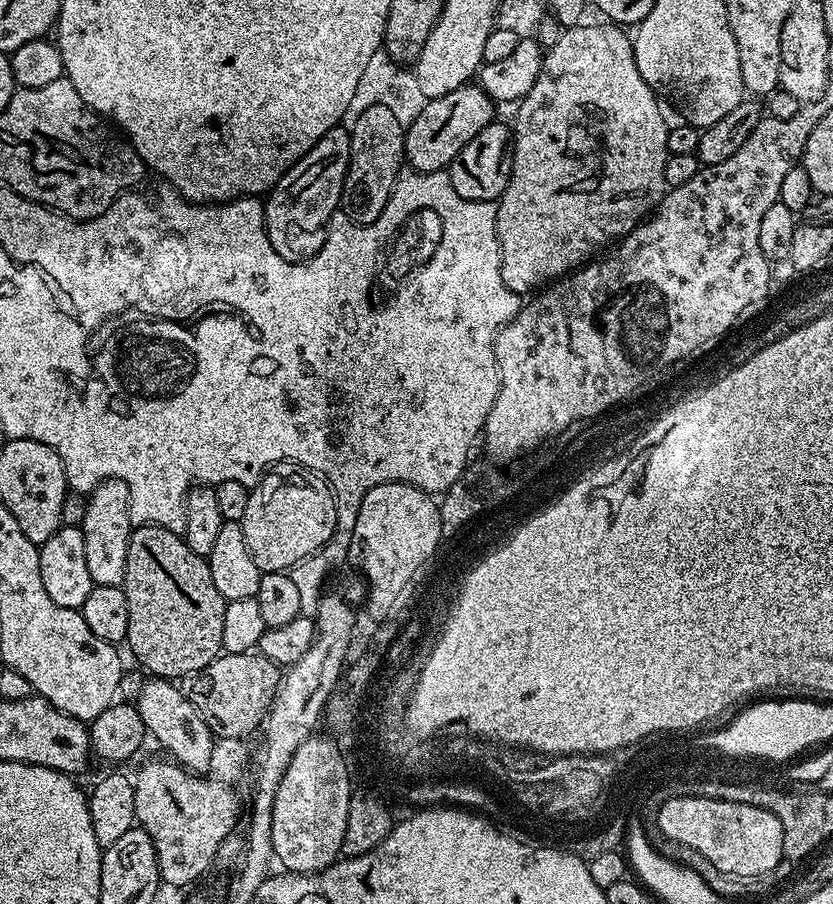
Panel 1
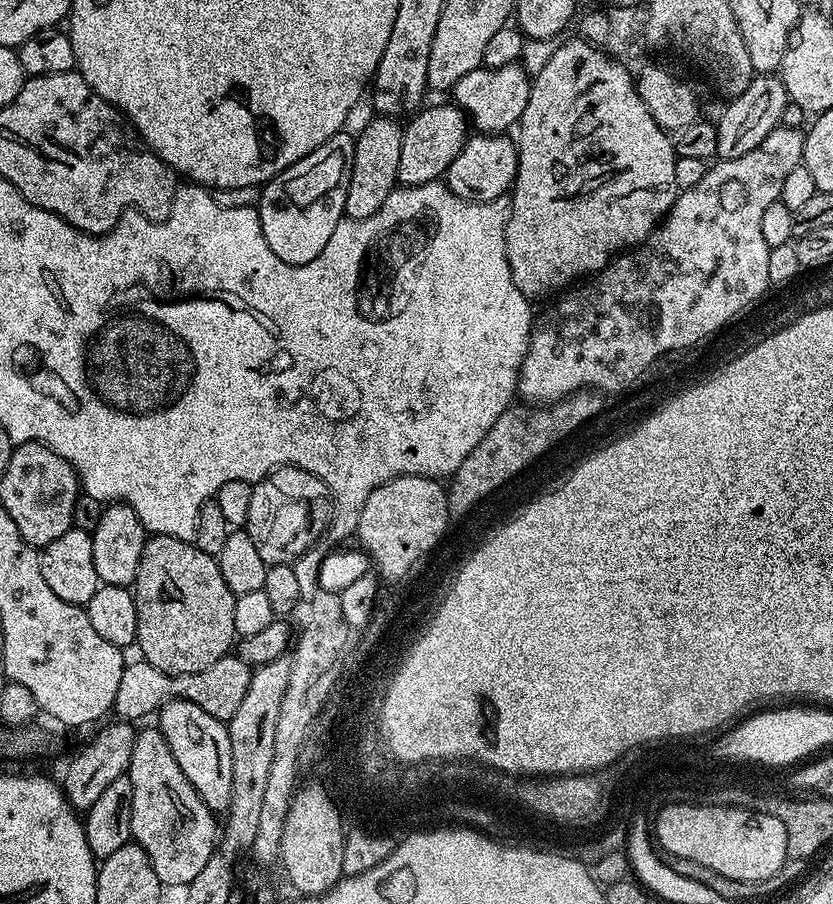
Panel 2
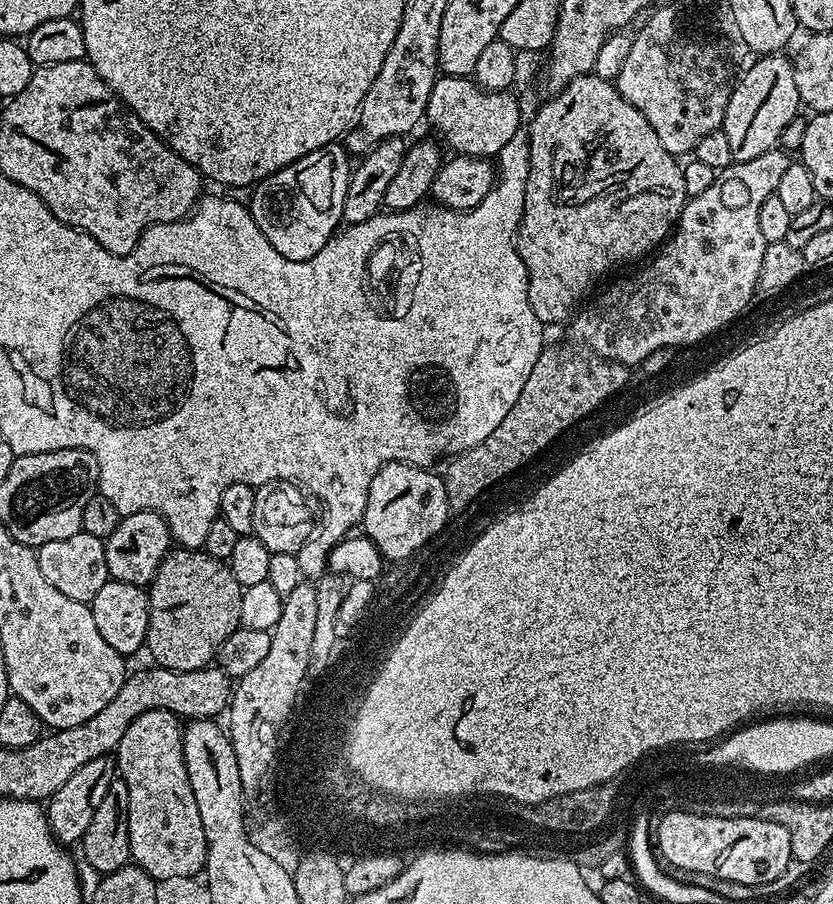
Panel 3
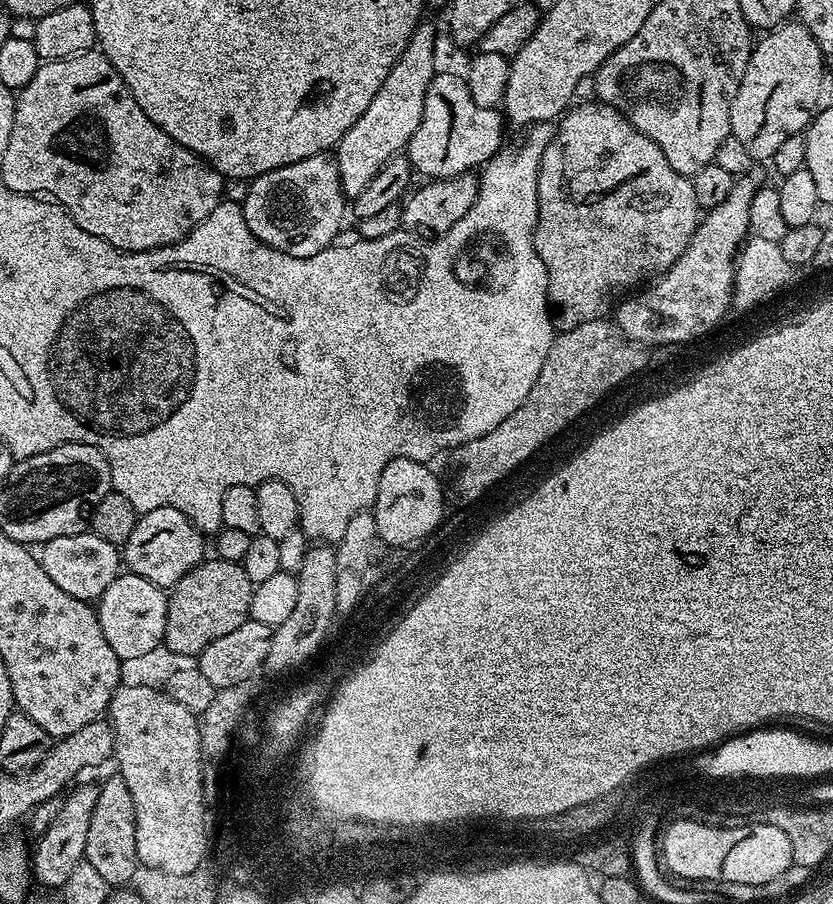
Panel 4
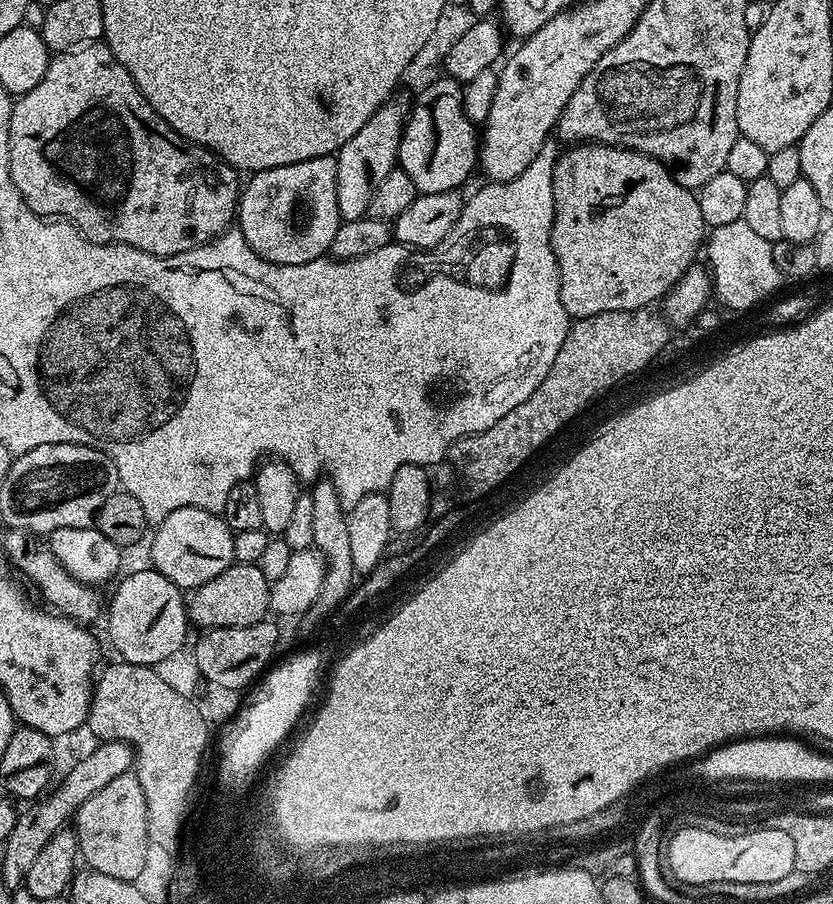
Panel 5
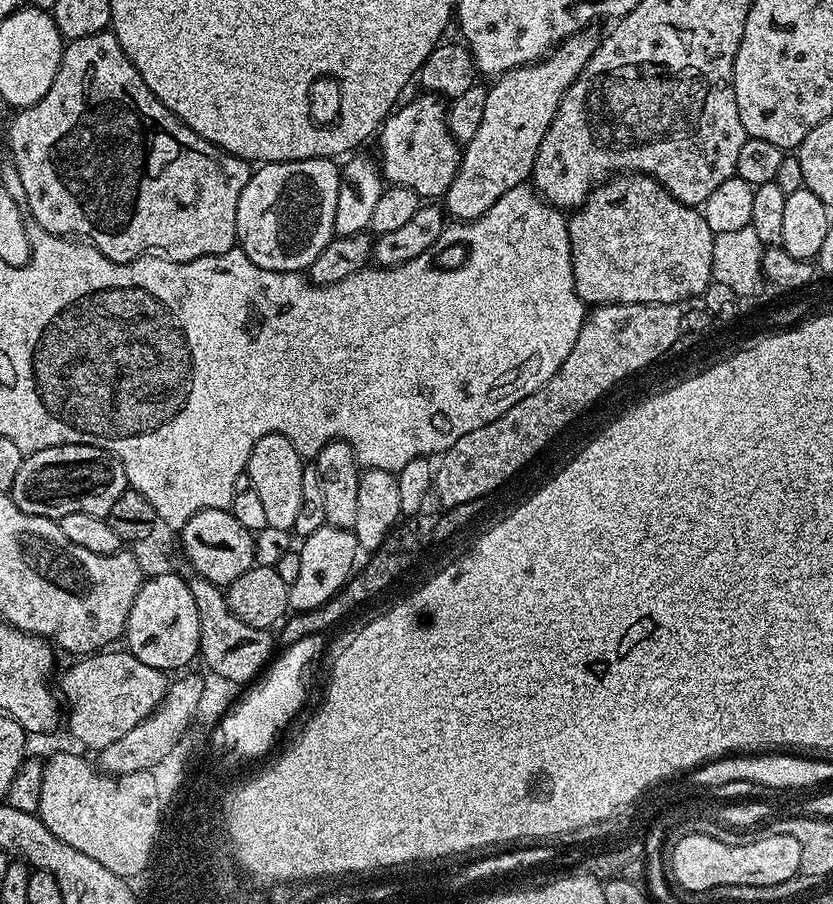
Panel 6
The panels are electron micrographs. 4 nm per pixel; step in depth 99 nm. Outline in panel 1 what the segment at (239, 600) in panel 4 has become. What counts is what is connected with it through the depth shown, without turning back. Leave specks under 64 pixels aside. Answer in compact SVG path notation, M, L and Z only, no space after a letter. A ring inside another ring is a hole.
M153 524L133 527L126 550L126 574L122 587L126 594L126 606L130 606L126 648L136 655L137 662L148 674L156 678L187 678L221 655L226 602L214 587L214 578L210 578L207 559L196 554L181 533Z

